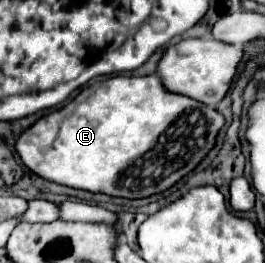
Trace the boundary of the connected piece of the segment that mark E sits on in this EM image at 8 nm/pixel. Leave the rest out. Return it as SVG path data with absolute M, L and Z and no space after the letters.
M156 74L114 76L82 88L66 106L28 126L16 142L16 152L24 166L44 180L108 196L146 198L164 192L192 172L214 146L222 124L224 118L214 108L164 90Z

